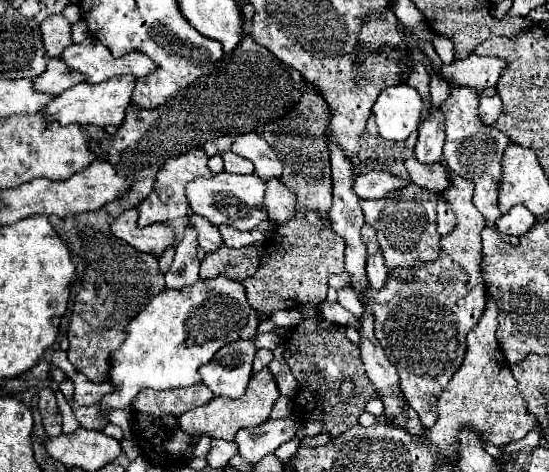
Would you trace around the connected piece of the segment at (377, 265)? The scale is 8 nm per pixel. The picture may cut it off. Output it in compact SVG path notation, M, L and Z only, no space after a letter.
M378 251L376 255L370 255L370 257L368 257L366 273L368 273L370 287L374 287L374 289L382 289L382 287L384 287L386 277L388 277L388 271L386 271L386 267L384 267L384 257L382 257L380 251Z

